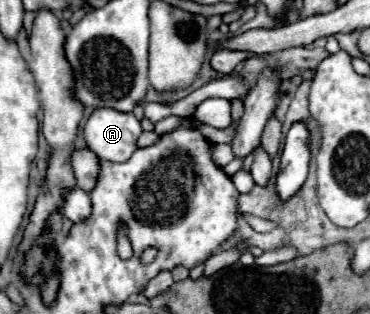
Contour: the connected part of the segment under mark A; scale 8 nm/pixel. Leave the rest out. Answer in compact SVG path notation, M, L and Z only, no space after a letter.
M96 108L84 126L88 148L112 162L126 162L136 150L140 134L140 120L132 112L118 112L114 108Z

